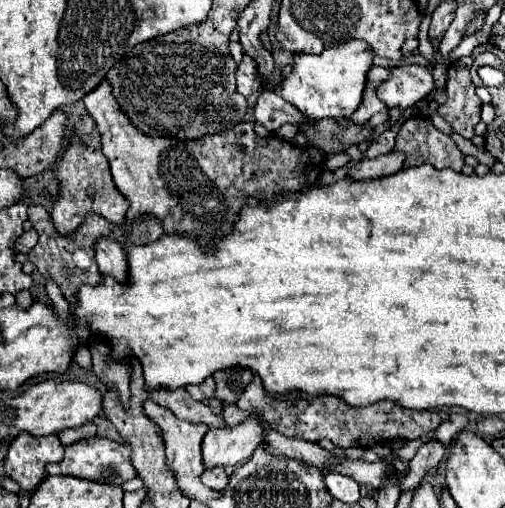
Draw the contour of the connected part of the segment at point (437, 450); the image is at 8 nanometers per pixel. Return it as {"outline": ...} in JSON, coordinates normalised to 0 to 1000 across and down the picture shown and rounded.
{"outline":[[[851,866],[844,874],[836,874],[824,890],[824,898],[808,909],[808,933],[800,937],[796,945],[796,969],[808,969],[808,965],[820,965],[828,957],[828,949],[855,925],[855,921],[867,921],[875,902],[883,898],[883,878],[867,866]]]}

